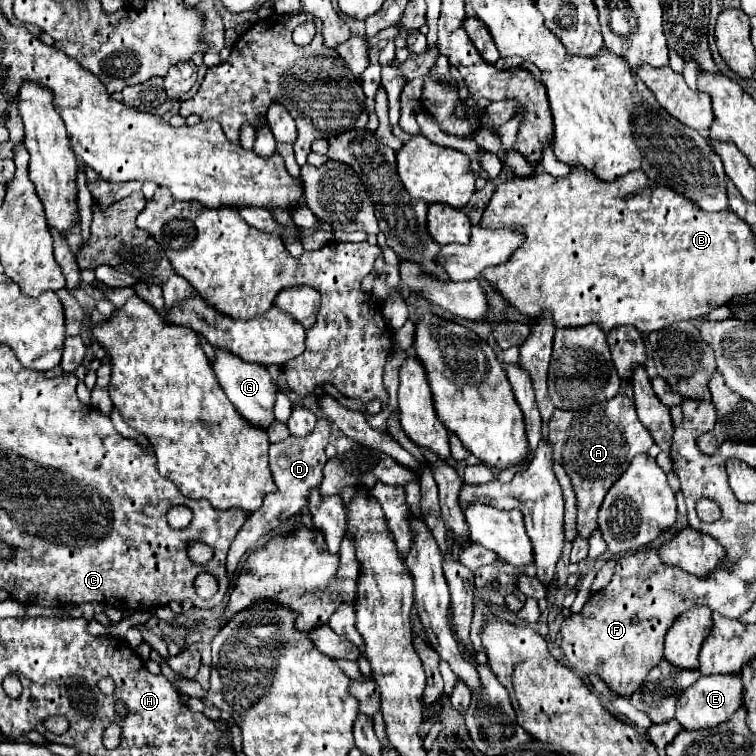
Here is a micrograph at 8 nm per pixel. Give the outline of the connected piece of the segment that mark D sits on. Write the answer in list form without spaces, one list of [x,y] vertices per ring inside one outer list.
[[[318,419],[318,423],[312,429],[312,433],[308,433],[306,437],[294,437],[294,435],[290,435],[288,439],[270,445],[270,469],[272,469],[274,483],[276,483],[278,489],[274,493],[266,495],[262,507],[258,511],[250,513],[248,519],[246,519],[246,523],[238,531],[232,547],[228,551],[228,559],[226,559],[226,571],[228,571],[230,579],[234,577],[236,567],[240,563],[240,559],[244,557],[244,553],[250,547],[254,547],[256,541],[260,541],[268,531],[278,529],[284,519],[294,517],[296,513],[300,513],[300,509],[308,503],[310,489],[318,487],[318,483],[322,481],[322,467],[326,465],[324,449],[326,449],[328,443],[330,443],[330,425],[328,425],[326,419]]]

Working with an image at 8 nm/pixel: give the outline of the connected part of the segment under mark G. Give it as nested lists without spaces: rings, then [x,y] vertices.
[[[214,347],[214,351],[218,351],[218,355],[214,355],[212,369],[216,373],[216,379],[222,387],[222,391],[226,393],[226,397],[232,401],[232,405],[240,411],[240,415],[244,419],[248,419],[256,427],[266,429],[274,421],[274,413],[272,413],[272,409],[274,409],[274,385],[270,381],[270,375],[268,375],[266,367],[246,363],[230,351],[226,353],[226,351],[220,351],[216,347]]]

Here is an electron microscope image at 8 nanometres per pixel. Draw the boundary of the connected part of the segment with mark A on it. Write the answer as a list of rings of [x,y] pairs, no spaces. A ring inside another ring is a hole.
[[[616,395],[614,399],[594,405],[586,411],[562,411],[556,409],[550,417],[550,435],[554,443],[554,461],[558,461],[572,479],[576,491],[576,529],[580,537],[590,537],[598,527],[598,509],[606,491],[626,471],[634,455],[646,453],[654,439],[646,427],[642,427],[634,401],[628,395]]]

